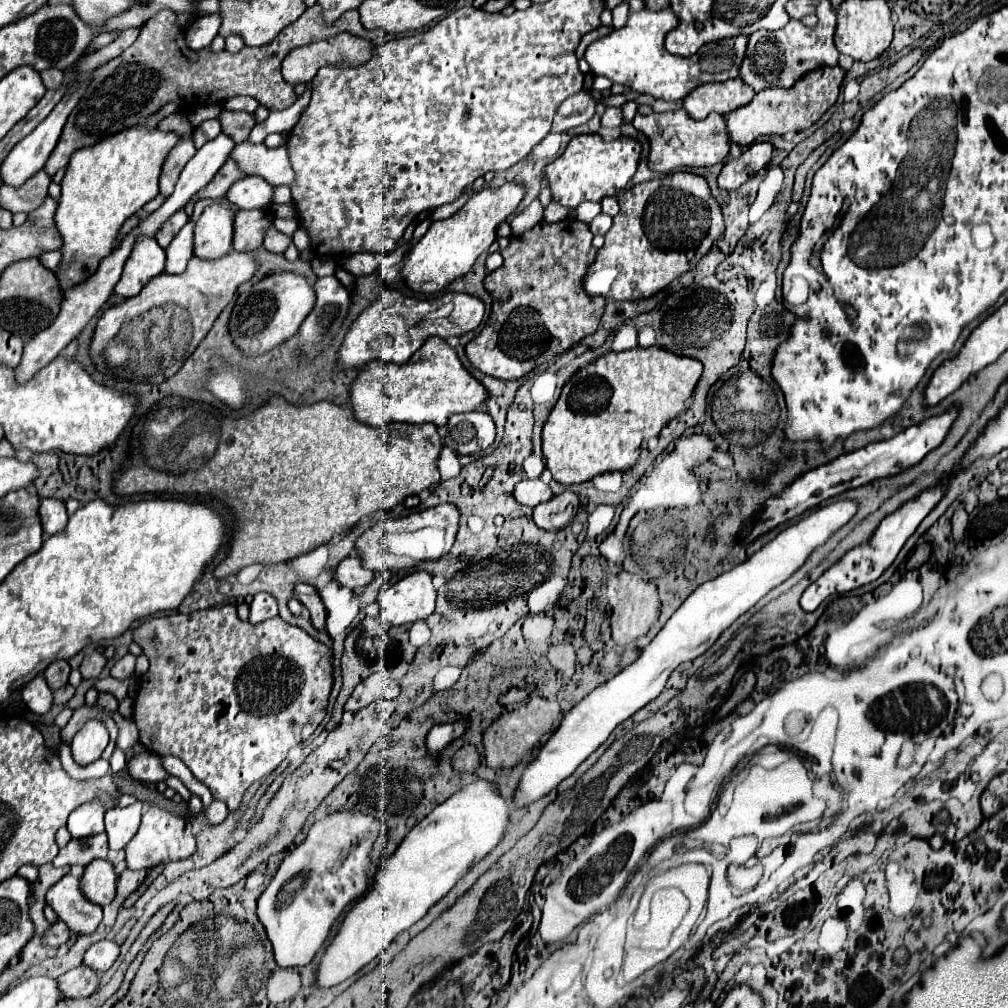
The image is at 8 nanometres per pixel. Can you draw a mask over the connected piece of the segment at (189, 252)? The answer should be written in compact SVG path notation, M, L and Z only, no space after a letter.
M187 222L171 244L165 248L165 272L167 274L181 274L187 268L187 262L193 258L193 224Z

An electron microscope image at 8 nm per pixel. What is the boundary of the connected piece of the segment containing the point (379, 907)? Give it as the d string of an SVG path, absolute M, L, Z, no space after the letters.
M477 780L415 824L397 850L379 866L373 888L345 914L335 938L321 956L315 984L321 988L337 986L375 960L395 936L421 920L455 886L475 858L483 858L499 844L507 820L507 798L495 784Z

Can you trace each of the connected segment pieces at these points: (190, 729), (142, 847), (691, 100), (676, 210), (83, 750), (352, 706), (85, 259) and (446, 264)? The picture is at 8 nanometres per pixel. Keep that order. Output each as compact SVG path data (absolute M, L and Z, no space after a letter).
M223 604L223 606L199 610L199 612L193 612L193 614L173 614L173 616L153 618L153 620L143 622L139 628L133 630L133 640L141 646L143 654L149 658L149 670L141 676L135 706L133 706L133 722L139 728L141 744L147 750L151 750L151 752L155 752L159 756L177 756L177 758L181 758L187 764L187 768L193 772L193 776L211 790L213 798L223 800L227 804L229 812L239 808L241 796L245 794L245 790L255 780L263 780L267 774L271 774L287 758L287 752L291 748L299 746L303 740L307 740L315 732L319 722L325 718L325 708L327 708L329 692L331 692L331 686L333 686L331 650L325 644L311 638L305 630L283 622L279 616L275 616L271 620L265 620L263 624L251 626L249 622L243 622L237 616L237 608L233 604Z
M149 806L143 814L137 834L131 838L125 852L129 870L143 870L143 868L149 870L157 864L165 864L169 860L183 860L191 856L195 852L195 836L191 832L191 824L185 822L181 816L175 816L159 806Z
M735 78L723 84L701 84L683 100L683 108L693 120L703 120L709 112L729 114L751 102L753 96L753 90L741 78Z
M671 172L661 178L635 184L619 198L619 206L621 210L613 218L613 226L605 234L605 244L597 252L595 262L589 266L583 278L583 290L591 296L603 296L619 302L651 298L659 290L667 288L671 280L691 270L723 234L721 204L717 204L715 198L709 194L707 180L693 172Z
M89 720L73 738L71 752L75 762L79 764L91 764L97 758L101 758L103 750L109 744L109 732L101 720Z
M371 674L369 678L365 678L361 684L355 686L353 694L349 696L349 700L345 702L345 710L349 712L357 712L361 708L365 708L367 704L379 700L379 698L397 698L399 696L399 684L391 678L383 678L381 674Z
M141 124L141 128L127 128L127 132L99 140L99 144L81 148L71 156L61 182L61 200L55 214L55 224L63 238L63 260L57 272L63 290L95 274L99 262L113 252L113 242L121 224L159 194L161 166L179 140L179 134Z
M507 182L497 192L483 190L479 194L473 194L467 200L467 204L453 216L433 222L427 234L409 250L409 254L403 260L401 278L405 286L413 292L433 294L445 290L453 280L465 276L473 268L479 254L483 254L497 238L497 226L517 208L517 204L523 198L523 192L523 188L515 186L513 182Z

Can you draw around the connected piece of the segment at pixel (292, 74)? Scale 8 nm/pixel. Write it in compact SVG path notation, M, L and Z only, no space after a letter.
M341 32L339 36L333 36L329 40L313 42L309 46L301 46L301 48L295 48L293 52L289 52L289 56L283 60L281 72L283 72L283 78L287 84L297 86L297 84L311 82L313 76L317 74L317 70L323 66L359 66L359 64L365 64L371 56L373 56L371 40L363 40L349 32Z

